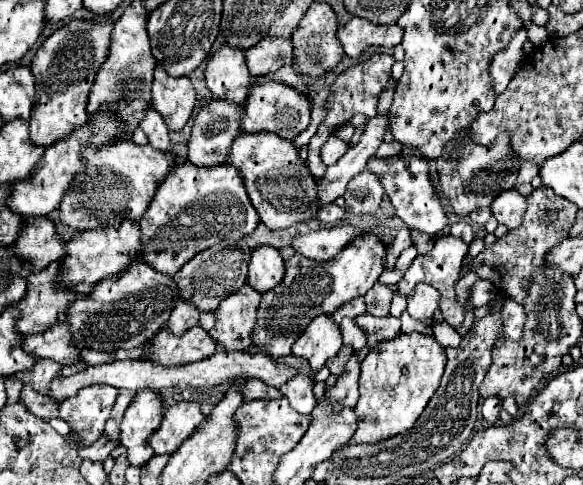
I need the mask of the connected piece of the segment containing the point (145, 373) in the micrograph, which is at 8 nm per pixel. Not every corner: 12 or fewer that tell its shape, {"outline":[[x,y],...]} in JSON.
{"outline":[[218,350],[182,366],[116,360],[56,376],[58,402],[90,384],[138,392],[212,388],[242,376],[280,388],[296,370]]}

